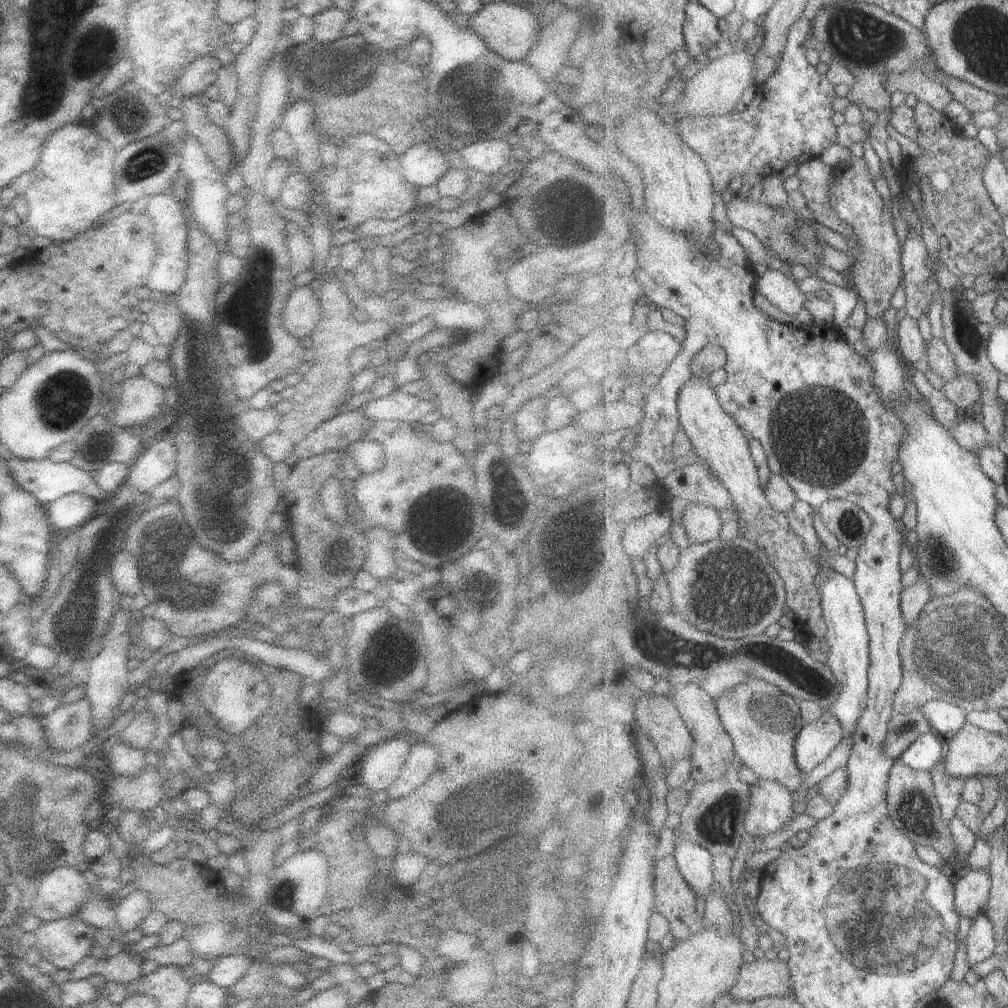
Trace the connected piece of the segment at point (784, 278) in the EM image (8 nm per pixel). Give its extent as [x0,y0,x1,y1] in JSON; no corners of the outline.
[757,264,809,318]

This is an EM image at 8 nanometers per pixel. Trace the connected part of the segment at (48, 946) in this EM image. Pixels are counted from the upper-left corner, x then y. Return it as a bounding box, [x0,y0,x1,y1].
[33,913,96,971]

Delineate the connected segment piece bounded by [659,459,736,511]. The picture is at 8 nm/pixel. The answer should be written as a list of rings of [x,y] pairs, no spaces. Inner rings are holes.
[[[703,459],[700,462],[694,462],[685,467],[677,467],[677,469],[661,480],[660,487],[663,487],[670,495],[670,497],[680,496],[680,498],[687,499],[688,501],[705,504],[721,510],[734,510],[736,511],[736,502],[732,498],[732,493],[725,487],[725,484],[719,479],[716,474],[712,474],[709,464]]]

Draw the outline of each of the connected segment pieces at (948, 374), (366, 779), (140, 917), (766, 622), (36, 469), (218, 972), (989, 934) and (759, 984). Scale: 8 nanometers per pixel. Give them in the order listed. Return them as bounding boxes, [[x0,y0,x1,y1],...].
[[926,335,961,382],[357,736,408,792],[116,889,152,932],[664,534,787,639],[7,457,117,510],[209,955,255,990],[963,912,998,967],[730,957,793,1001]]

